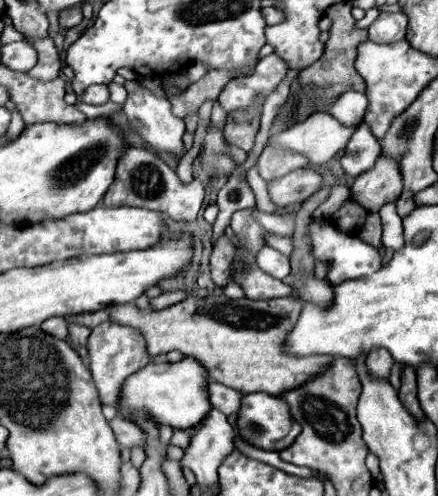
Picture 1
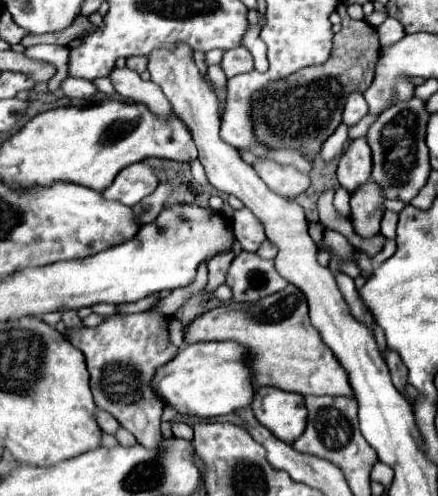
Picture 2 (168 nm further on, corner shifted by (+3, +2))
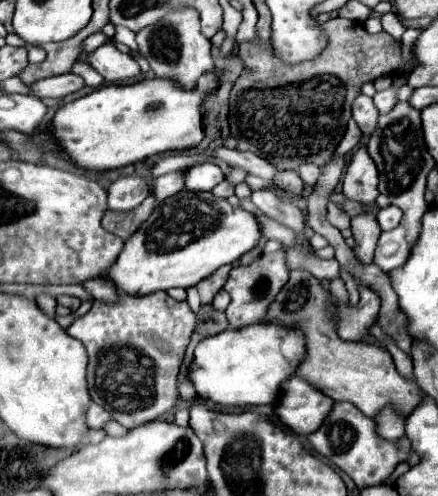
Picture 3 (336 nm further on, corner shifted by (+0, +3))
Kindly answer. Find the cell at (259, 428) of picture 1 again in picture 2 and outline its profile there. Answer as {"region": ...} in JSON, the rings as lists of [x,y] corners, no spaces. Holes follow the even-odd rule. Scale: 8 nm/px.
{"region":[[[259,387],[253,401],[257,421],[285,443],[297,441],[307,425],[303,395],[277,387]]]}

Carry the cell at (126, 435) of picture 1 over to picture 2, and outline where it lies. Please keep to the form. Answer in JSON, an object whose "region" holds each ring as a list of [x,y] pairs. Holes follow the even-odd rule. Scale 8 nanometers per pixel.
{"region":[[[97,409],[95,419],[97,419],[97,425],[101,427],[101,431],[103,431],[103,433],[111,433],[111,435],[113,435],[113,433],[121,427],[113,415],[109,415],[109,413],[101,411],[101,409]]]}

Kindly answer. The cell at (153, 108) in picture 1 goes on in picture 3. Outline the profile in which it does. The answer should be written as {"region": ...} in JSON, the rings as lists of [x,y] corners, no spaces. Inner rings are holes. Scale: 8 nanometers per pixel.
{"region":[[[104,44],[94,50],[88,64],[96,68],[108,84],[120,84],[140,78],[140,66],[130,54],[122,54],[114,44]]]}

